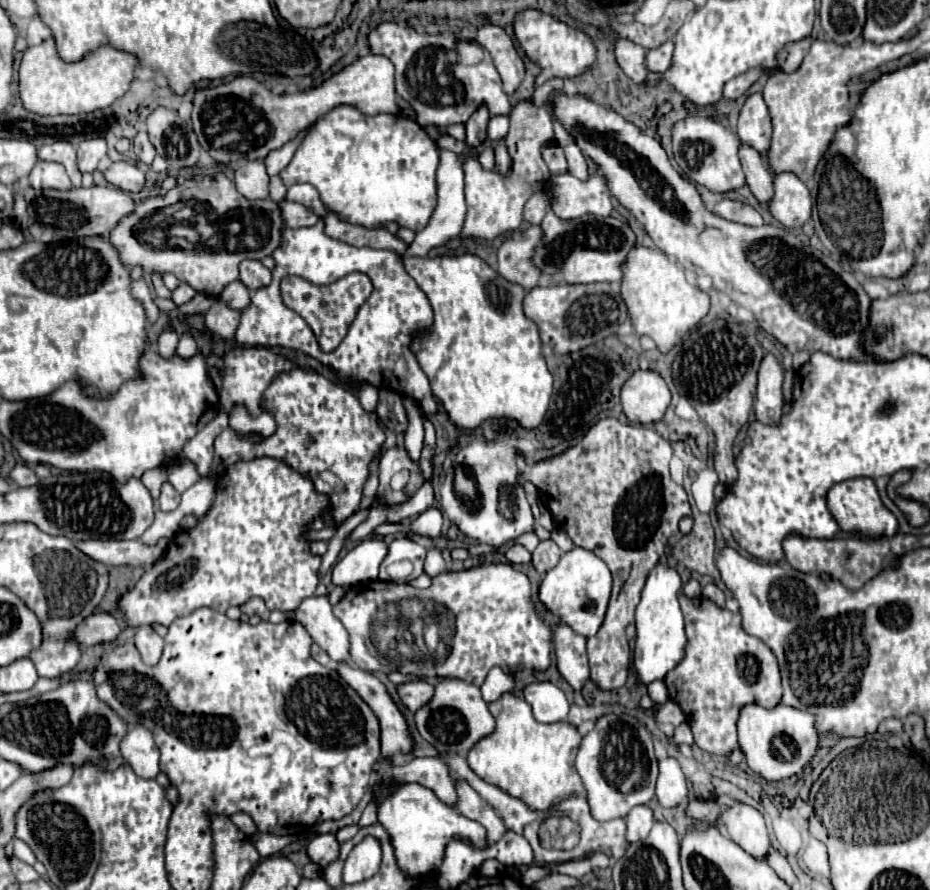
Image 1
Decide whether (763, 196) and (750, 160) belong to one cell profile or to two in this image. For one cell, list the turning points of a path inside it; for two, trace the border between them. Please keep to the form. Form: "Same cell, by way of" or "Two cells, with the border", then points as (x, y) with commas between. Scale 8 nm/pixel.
Same cell, by way of (760, 178)

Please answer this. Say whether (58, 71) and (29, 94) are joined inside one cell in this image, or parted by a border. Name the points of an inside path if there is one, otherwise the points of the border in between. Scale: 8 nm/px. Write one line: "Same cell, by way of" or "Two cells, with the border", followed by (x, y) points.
Same cell, by way of (45, 88)

